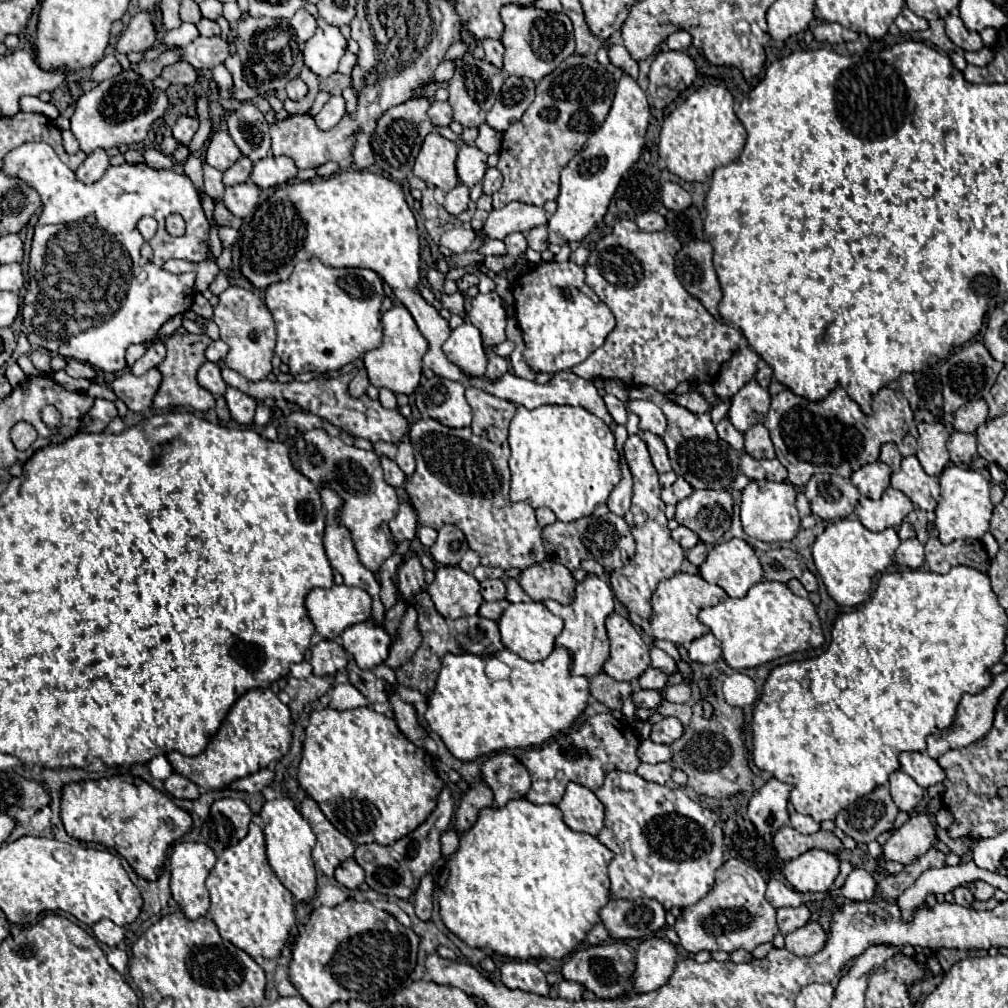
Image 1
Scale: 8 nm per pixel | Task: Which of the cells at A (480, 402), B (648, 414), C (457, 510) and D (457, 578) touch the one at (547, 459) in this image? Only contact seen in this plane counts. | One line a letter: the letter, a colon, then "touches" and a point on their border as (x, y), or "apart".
A: touches (509, 423)
B: apart
C: touches (510, 479)
D: apart

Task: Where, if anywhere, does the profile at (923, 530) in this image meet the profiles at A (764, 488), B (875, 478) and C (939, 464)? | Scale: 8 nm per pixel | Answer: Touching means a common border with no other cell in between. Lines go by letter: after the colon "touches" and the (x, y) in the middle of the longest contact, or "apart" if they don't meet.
A: apart
B: apart
C: apart

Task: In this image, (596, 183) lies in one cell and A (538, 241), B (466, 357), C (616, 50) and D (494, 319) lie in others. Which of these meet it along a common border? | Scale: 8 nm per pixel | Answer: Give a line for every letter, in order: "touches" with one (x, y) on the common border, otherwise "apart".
A: touches (547, 234)
B: apart
C: touches (629, 75)
D: apart

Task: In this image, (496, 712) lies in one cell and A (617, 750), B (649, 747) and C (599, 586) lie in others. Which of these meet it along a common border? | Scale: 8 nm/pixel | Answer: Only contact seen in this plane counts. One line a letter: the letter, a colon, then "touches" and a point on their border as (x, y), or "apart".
A: touches (548, 739)
B: apart
C: touches (572, 662)

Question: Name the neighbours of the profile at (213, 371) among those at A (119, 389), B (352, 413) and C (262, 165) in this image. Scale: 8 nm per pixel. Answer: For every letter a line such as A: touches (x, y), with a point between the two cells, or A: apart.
A: apart
B: touches (222, 377)
C: apart

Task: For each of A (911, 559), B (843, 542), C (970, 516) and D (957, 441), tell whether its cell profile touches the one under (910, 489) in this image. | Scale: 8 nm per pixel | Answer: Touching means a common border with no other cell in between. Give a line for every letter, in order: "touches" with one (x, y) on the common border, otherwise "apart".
A: apart
B: apart
C: touches (940, 493)
D: apart

